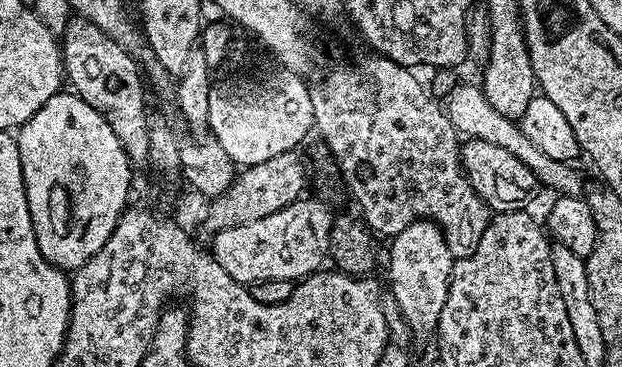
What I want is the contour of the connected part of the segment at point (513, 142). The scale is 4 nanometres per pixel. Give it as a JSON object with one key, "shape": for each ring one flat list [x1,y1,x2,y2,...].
{"shape":[[454,84,447,94,447,100,449,100,449,105,447,101,449,118,462,138,483,143,495,143,495,147,503,147,503,151,511,151,511,155,515,155,515,159,519,159,520,162,527,163,527,167,531,167,531,171,544,188,546,185,547,188,554,189,554,194,567,197,582,196,581,188,584,187,585,181,581,178,580,171,576,169,578,166,543,155,543,151,539,151,539,147,535,147,535,143,531,143,531,139,527,139,527,135,523,135,520,124,514,118,499,115,499,111,495,111,495,107,491,107,491,103,487,103,484,93,481,92,480,84]]}

